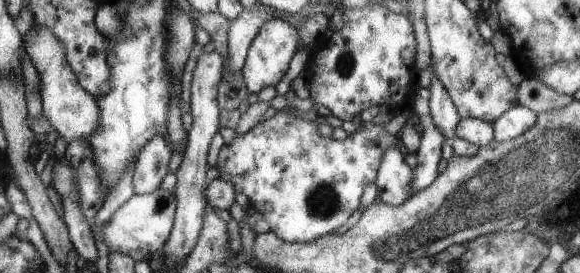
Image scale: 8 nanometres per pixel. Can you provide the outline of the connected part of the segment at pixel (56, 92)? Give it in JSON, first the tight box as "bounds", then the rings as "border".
{"bounds":[24,28,99,143],"border":[[[29,28],[25,32],[24,42],[25,51],[39,75],[42,115],[66,143],[72,139],[86,137],[99,122],[98,107],[95,97],[82,89],[76,74],[65,60],[62,42],[46,28]]]}

